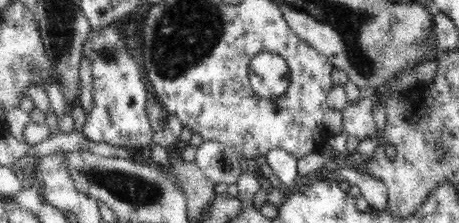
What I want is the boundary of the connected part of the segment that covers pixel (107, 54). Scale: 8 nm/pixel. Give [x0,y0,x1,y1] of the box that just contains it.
[82,28,153,148]

